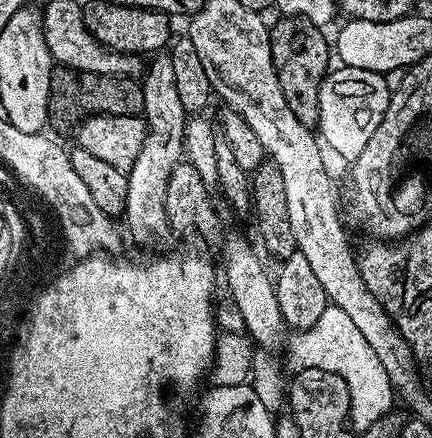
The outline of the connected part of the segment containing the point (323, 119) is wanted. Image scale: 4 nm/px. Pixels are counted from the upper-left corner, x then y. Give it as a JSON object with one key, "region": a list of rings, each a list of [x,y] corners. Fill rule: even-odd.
{"region":[[[349,66],[336,68],[326,75],[320,86],[317,130],[327,148],[329,146],[337,155],[347,159],[347,162],[352,162],[357,160],[382,122],[383,114],[390,105],[392,89],[386,82],[388,79],[379,73]]]}

